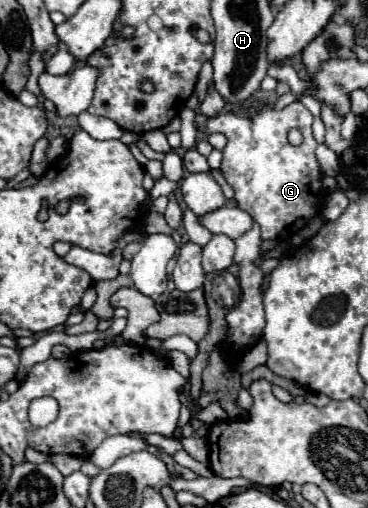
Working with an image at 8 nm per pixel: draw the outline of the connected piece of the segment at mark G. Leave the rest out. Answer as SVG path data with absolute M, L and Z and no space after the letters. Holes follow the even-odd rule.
M294 101L284 109L274 109L272 103L260 103L260 109L242 105L214 117L196 111L194 125L206 135L226 135L228 143L222 149L224 159L220 171L234 189L238 207L248 211L260 225L262 239L282 241L318 213L320 201L324 199L320 183L322 173L314 155L318 143L312 137L312 113L300 101ZM292 127L300 129L304 135L304 143L300 147L292 147L288 143L288 131Z

